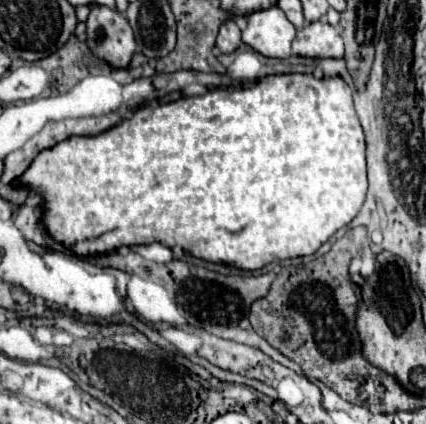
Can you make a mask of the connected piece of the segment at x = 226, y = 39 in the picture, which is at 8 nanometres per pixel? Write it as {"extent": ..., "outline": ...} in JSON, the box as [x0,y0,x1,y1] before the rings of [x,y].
{"extent":[216,20,242,54],"outline":[[[226,20],[226,22],[220,26],[220,34],[218,34],[216,46],[218,46],[218,50],[224,52],[224,54],[230,54],[230,52],[234,52],[234,50],[238,50],[238,48],[242,46],[240,28],[238,28],[232,20]]]}

